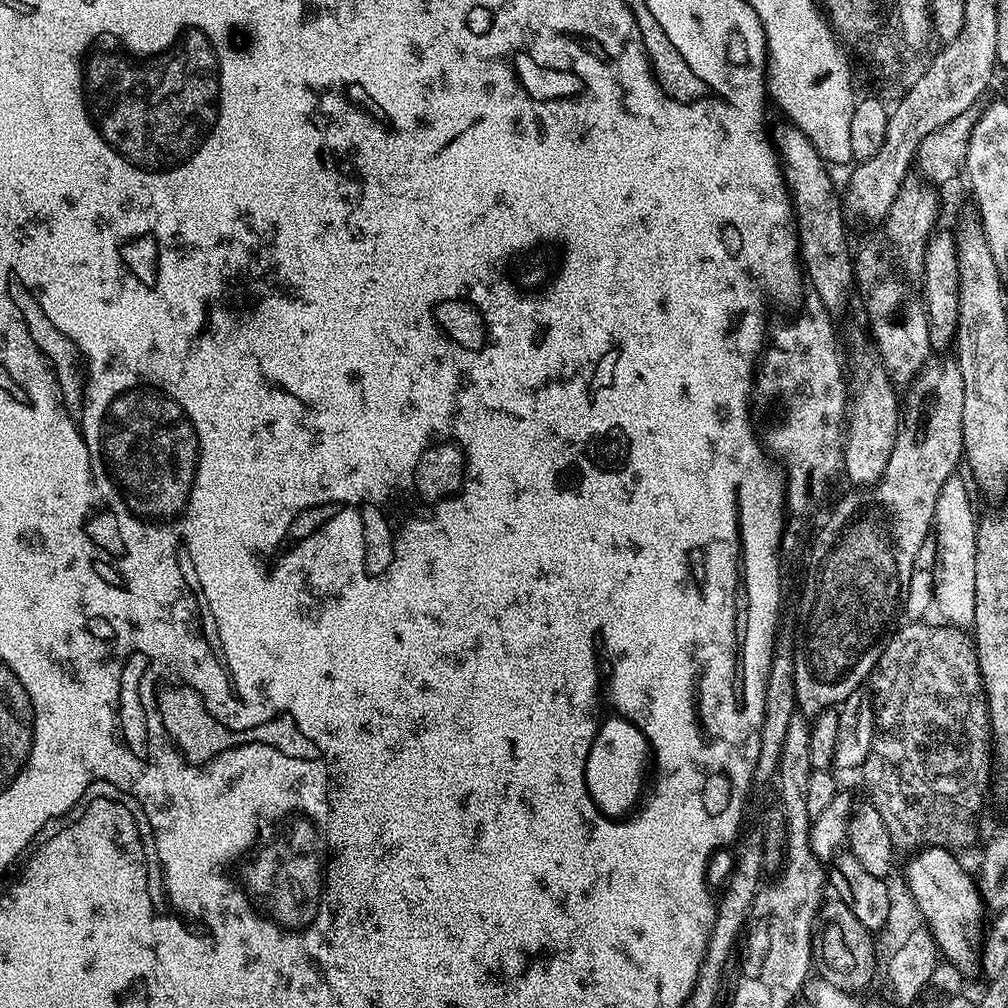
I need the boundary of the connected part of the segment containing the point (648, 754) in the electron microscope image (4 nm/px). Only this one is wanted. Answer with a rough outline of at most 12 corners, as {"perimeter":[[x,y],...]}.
{"perimeter":[[596,688],[584,796],[632,824],[660,792],[660,752]]}

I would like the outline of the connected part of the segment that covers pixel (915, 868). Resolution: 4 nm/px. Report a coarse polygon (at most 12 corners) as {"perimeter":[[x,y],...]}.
{"perimeter":[[947,848],[904,872],[939,955],[977,971],[986,909]]}

